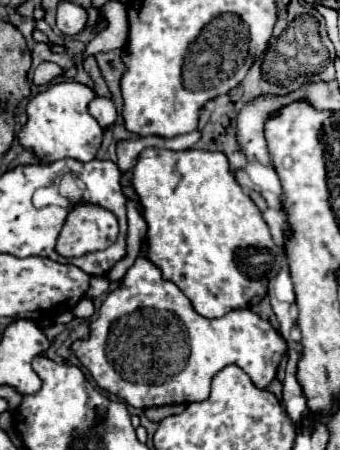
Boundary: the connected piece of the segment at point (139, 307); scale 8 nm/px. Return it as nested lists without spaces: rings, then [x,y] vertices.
[[[147,244],[143,246],[141,256],[123,276],[123,282],[113,290],[107,300],[101,304],[99,316],[91,320],[91,334],[87,340],[75,340],[71,344],[71,354],[91,372],[93,380],[107,392],[123,398],[133,408],[151,408],[165,404],[191,404],[203,402],[209,398],[211,378],[229,364],[239,366],[255,386],[267,388],[275,378],[281,356],[287,350],[285,340],[279,332],[267,322],[261,320],[251,310],[233,310],[219,320],[203,318],[195,312],[191,300],[173,284],[161,278],[157,266],[145,258]]]

